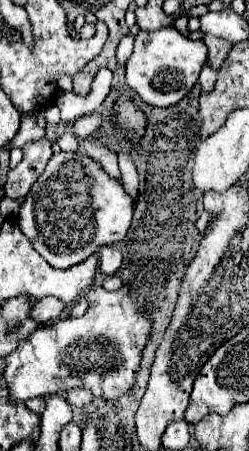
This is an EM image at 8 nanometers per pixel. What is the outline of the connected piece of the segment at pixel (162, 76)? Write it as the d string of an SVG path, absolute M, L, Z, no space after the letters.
M164 27L158 31L138 31L134 41L134 53L126 63L126 83L148 105L154 107L176 105L198 81L198 75L206 65L206 55L208 49L204 41L192 41L174 27Z

